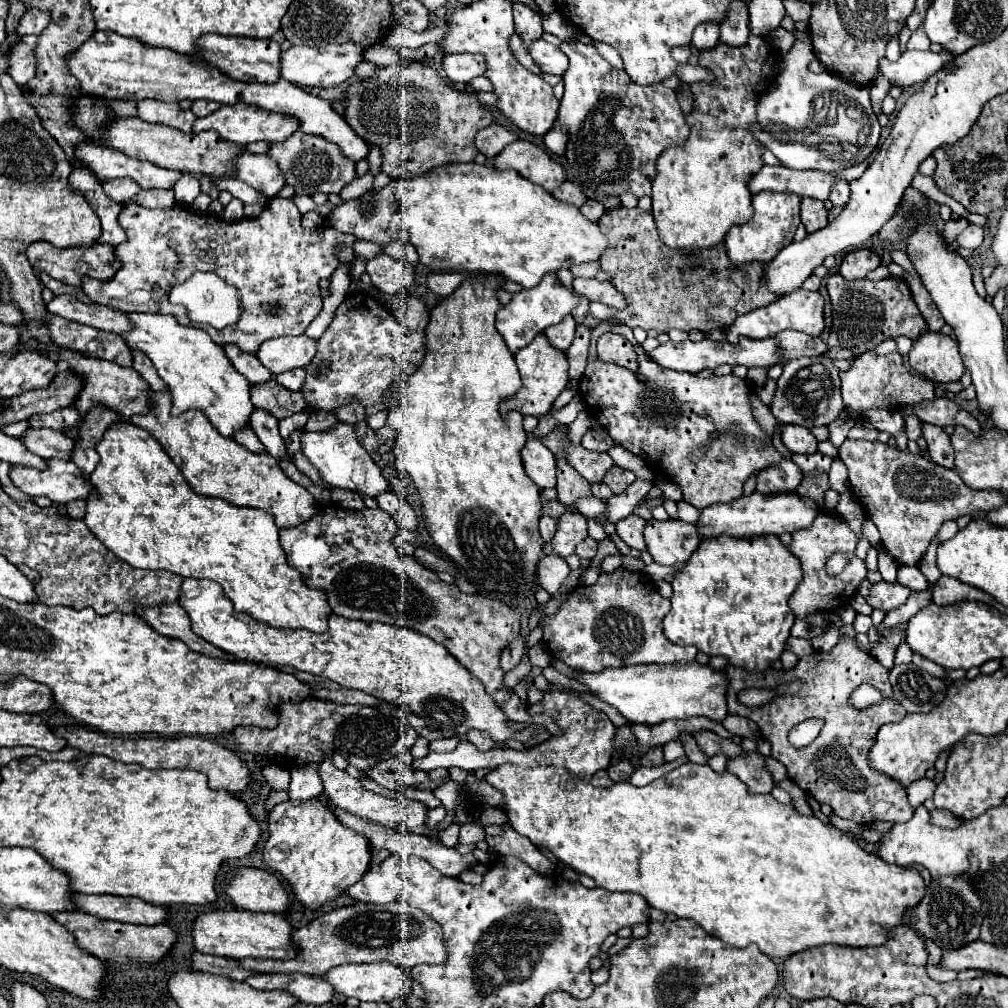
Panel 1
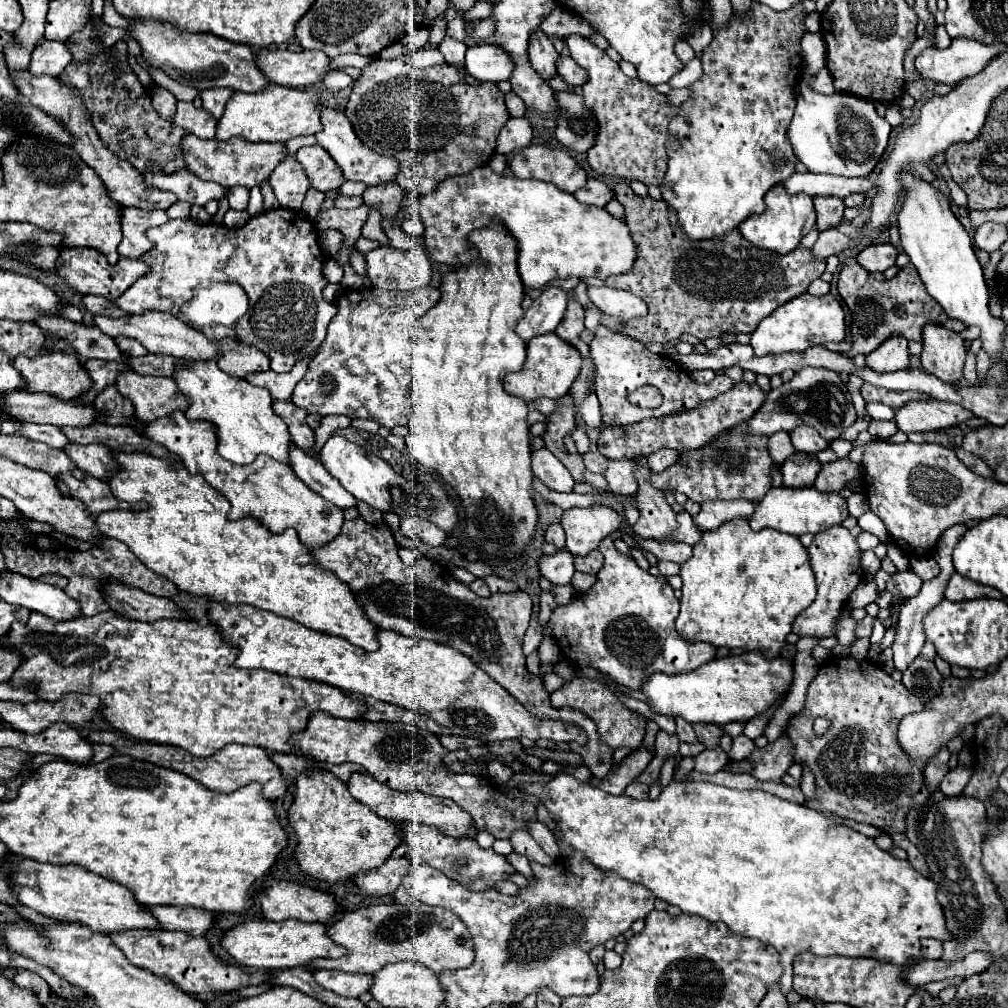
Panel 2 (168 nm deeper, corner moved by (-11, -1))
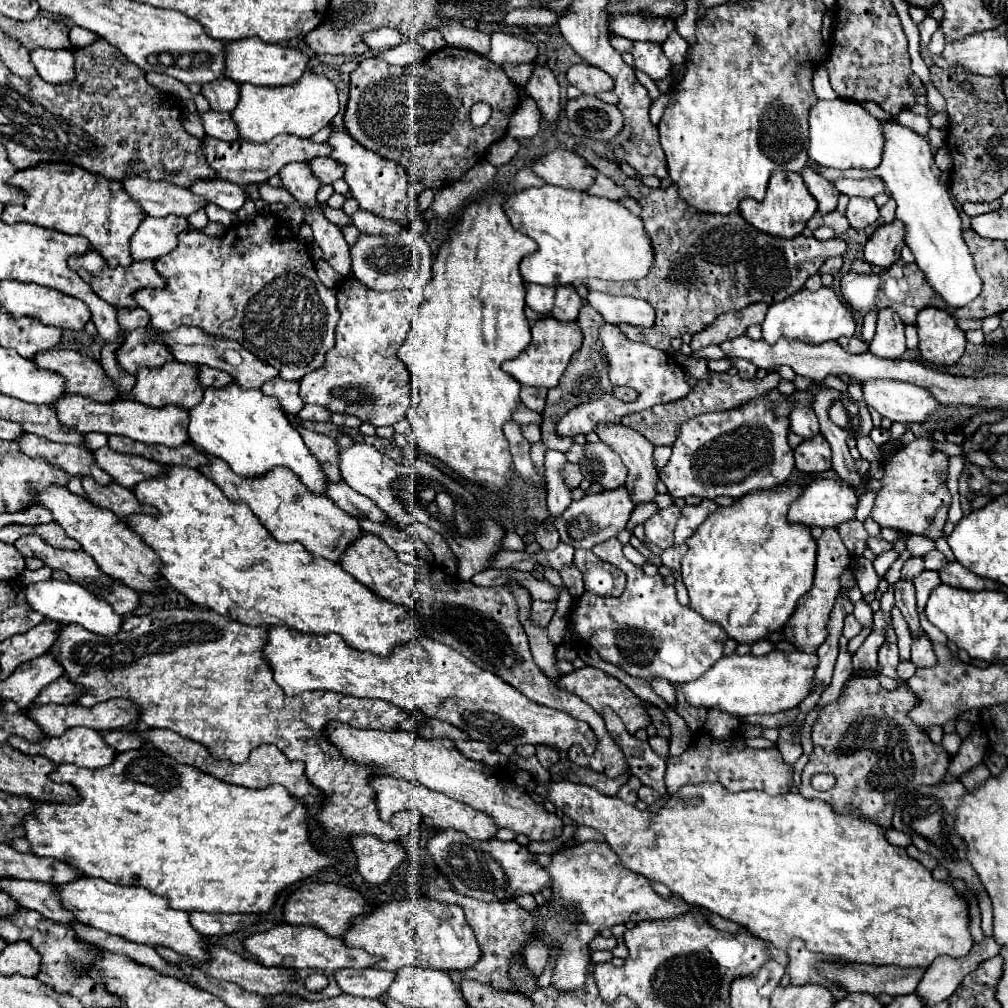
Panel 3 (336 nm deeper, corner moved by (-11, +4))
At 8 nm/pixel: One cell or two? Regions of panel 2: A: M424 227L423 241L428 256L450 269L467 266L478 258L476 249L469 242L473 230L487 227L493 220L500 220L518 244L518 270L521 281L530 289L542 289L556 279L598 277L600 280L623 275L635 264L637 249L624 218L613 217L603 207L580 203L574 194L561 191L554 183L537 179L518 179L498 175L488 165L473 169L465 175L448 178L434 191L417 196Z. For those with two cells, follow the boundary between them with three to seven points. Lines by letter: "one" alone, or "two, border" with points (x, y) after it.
A: one

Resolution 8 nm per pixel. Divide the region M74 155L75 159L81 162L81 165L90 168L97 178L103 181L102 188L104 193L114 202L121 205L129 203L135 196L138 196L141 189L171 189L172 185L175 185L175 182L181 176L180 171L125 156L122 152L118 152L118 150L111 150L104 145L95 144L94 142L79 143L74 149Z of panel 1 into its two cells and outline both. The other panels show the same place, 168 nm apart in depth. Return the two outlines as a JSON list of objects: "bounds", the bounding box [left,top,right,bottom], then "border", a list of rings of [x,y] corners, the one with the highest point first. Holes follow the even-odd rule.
[{"bounds":[74,142,181,189],"border":[[[94,142],[79,143],[74,155],[81,165],[90,168],[101,181],[127,177],[140,184],[141,189],[171,189],[181,176],[180,171],[125,156],[118,150]]]},{"bounds":[103,177,141,205],"border":[[[127,177],[103,181],[104,193],[117,204],[125,205],[141,191],[140,184]]]}]

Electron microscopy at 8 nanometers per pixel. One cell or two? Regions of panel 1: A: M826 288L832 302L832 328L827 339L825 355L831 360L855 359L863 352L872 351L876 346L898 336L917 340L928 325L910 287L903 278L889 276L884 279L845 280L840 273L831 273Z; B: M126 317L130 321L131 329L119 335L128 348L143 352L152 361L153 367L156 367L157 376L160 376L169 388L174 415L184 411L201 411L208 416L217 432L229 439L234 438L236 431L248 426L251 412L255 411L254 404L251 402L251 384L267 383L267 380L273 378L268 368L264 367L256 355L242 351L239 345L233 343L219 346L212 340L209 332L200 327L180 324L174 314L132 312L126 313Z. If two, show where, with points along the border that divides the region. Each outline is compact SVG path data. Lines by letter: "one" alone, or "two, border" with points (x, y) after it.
A: one
B: two, border (223, 346), (225, 356), (251, 383)

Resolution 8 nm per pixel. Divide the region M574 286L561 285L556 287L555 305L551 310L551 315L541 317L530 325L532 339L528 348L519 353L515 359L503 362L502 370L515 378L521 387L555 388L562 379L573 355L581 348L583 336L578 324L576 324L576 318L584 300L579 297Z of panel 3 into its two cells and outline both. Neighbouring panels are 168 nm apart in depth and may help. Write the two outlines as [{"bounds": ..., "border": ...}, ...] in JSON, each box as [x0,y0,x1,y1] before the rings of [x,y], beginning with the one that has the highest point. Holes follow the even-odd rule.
[{"bounds":[549,285,584,323],"border":[[[561,285],[556,287],[555,305],[549,316],[556,318],[559,323],[576,321],[579,310],[584,303],[574,286]]]},{"bounds":[502,317,583,388],"border":[[[541,317],[530,325],[532,339],[526,350],[515,359],[503,362],[502,370],[515,378],[519,385],[529,387],[555,388],[559,384],[573,355],[582,346],[583,336],[576,321],[559,323],[556,318]]]}]

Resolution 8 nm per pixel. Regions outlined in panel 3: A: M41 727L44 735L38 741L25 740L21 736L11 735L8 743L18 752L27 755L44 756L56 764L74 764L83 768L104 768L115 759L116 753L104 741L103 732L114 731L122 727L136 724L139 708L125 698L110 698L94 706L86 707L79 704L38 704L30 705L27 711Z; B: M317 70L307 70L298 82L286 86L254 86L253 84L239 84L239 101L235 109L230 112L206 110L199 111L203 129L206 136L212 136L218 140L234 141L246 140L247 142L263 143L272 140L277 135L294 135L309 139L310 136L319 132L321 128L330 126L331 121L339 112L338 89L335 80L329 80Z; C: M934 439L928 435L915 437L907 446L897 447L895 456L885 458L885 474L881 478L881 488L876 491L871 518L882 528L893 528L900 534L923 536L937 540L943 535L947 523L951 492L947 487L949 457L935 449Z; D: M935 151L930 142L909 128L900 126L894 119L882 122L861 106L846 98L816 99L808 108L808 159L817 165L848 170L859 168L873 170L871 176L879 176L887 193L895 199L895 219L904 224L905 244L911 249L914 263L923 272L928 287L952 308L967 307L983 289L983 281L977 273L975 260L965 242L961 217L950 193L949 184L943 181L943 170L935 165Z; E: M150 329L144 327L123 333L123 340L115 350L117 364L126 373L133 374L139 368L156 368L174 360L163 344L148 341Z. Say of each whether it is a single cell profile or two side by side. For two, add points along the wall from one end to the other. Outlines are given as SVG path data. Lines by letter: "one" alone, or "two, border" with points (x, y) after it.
A: two, border (102, 732), (90, 727), (74, 726), (68, 727), (59, 735), (44, 737)
B: two, border (230, 113), (235, 126), (238, 138)
C: two, border (948, 506), (943, 505), (934, 514), (935, 517), (922, 535)
D: two, border (883, 122), (884, 142), (882, 156), (878, 164), (872, 169)
E: one

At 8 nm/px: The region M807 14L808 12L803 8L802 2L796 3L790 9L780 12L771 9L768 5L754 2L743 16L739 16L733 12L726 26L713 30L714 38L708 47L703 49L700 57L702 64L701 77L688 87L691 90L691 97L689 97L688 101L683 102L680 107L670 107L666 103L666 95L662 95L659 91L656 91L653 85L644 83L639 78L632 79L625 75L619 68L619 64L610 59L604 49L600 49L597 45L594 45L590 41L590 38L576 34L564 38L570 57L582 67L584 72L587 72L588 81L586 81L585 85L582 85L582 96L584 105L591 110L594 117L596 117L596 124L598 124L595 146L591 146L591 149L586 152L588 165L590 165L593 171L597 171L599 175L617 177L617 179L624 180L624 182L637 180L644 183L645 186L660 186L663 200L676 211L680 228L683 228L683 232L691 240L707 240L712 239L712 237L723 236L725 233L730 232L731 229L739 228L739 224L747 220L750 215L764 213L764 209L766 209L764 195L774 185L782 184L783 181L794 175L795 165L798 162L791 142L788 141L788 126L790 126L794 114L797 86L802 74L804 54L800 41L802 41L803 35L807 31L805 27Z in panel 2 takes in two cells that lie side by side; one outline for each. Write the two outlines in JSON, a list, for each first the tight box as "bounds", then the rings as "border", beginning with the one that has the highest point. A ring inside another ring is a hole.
[{"bounds":[660,2,808,240],"border":[[[754,2],[743,16],[733,12],[726,26],[714,29],[714,38],[708,47],[703,49],[700,57],[702,64],[701,77],[688,87],[691,90],[691,97],[689,97],[688,101],[682,103],[676,117],[671,119],[668,126],[670,134],[670,140],[666,144],[668,169],[666,169],[665,178],[663,178],[660,185],[663,200],[676,211],[680,228],[683,228],[683,232],[689,236],[689,239],[707,240],[712,239],[712,237],[723,236],[725,233],[730,232],[731,229],[739,228],[739,224],[747,220],[750,215],[764,213],[764,209],[766,209],[764,195],[774,185],[782,184],[783,181],[794,175],[795,165],[797,165],[798,160],[793,152],[791,142],[788,141],[788,126],[790,126],[794,114],[797,86],[802,74],[804,54],[800,41],[802,41],[803,35],[807,31],[805,27],[807,14],[808,12],[803,8],[802,2],[796,3],[790,9],[780,12],[771,9],[768,5]]]},{"bounds":[564,34,679,186],"border":[[[575,34],[564,38],[564,42],[570,57],[582,67],[584,72],[587,72],[588,81],[582,85],[582,96],[584,105],[591,110],[598,124],[595,146],[591,146],[591,149],[586,152],[588,165],[599,175],[617,177],[624,182],[637,180],[645,186],[660,186],[668,169],[666,152],[666,144],[670,140],[668,126],[671,119],[674,119],[679,112],[679,107],[670,107],[666,103],[666,95],[656,91],[653,85],[625,75],[619,68],[619,64],[610,59],[604,49],[594,45],[590,38]]]}]

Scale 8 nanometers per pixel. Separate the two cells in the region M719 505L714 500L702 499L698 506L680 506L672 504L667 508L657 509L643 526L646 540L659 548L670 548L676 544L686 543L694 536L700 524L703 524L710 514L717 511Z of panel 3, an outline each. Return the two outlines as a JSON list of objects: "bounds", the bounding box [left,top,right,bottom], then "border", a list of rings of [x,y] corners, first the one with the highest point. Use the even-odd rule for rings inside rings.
[{"bounds":[674,499,719,544],"border":[[[702,499],[698,506],[686,505],[681,509],[681,517],[677,521],[674,530],[674,543],[683,544],[686,540],[694,536],[700,524],[703,524],[710,514],[717,511],[719,505],[715,504],[714,500]]]},{"bounds":[643,504,681,548],"border":[[[672,504],[667,508],[657,509],[643,526],[646,540],[659,548],[674,546],[674,530],[681,517],[681,507]]]}]

